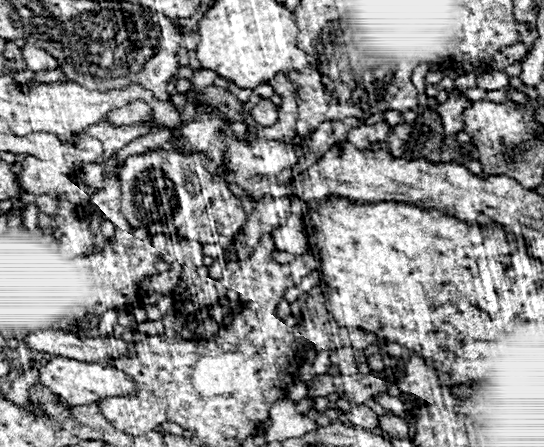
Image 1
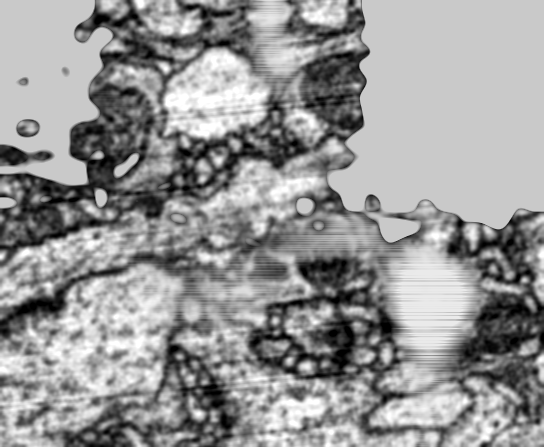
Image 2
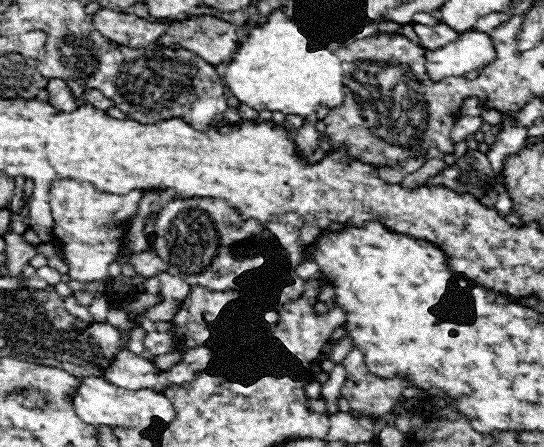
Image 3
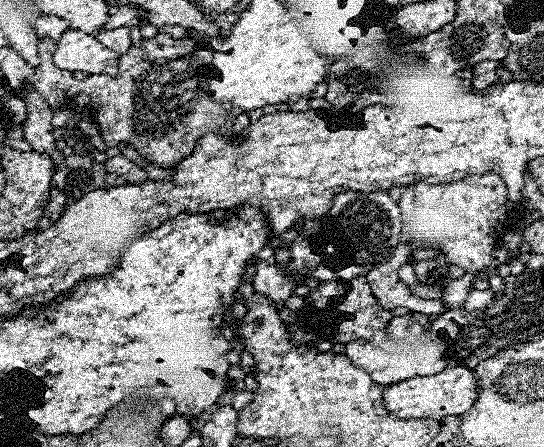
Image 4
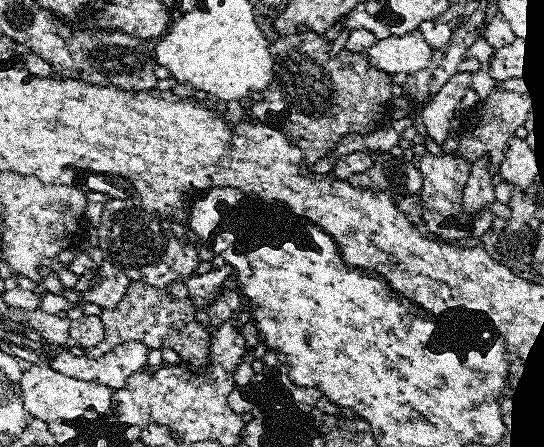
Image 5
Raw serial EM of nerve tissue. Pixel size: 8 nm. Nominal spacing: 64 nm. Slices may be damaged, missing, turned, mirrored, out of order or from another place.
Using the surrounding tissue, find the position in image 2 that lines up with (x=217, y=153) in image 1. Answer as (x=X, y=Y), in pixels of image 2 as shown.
(x=254, y=214)

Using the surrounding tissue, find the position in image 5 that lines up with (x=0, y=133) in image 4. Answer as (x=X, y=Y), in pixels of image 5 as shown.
(x=474, y=137)

